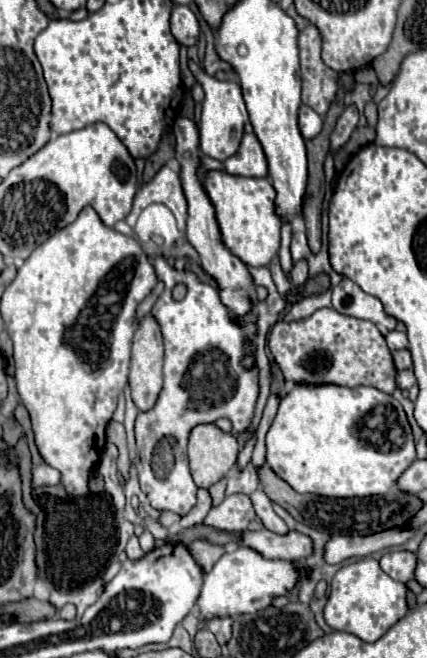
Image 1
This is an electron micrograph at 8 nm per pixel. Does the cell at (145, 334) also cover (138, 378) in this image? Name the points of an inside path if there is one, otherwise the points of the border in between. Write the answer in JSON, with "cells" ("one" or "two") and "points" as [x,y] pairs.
{"cells":"one","points":[[140,373]]}

